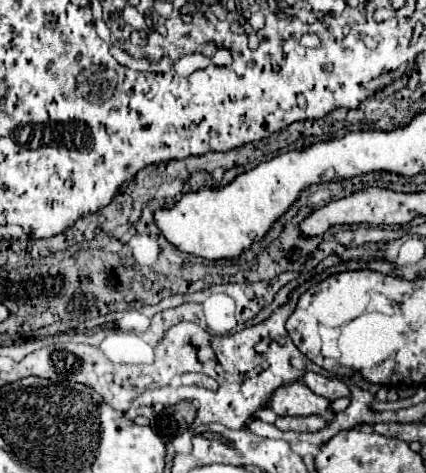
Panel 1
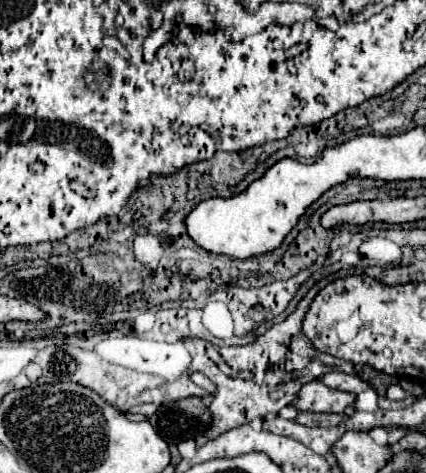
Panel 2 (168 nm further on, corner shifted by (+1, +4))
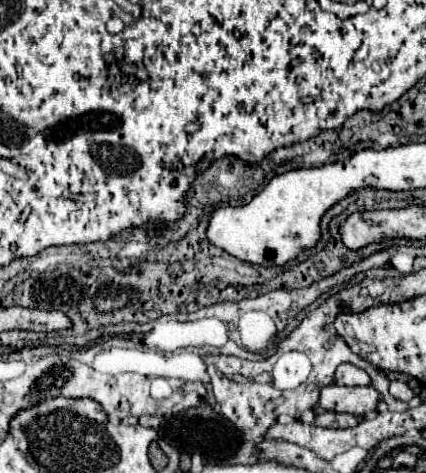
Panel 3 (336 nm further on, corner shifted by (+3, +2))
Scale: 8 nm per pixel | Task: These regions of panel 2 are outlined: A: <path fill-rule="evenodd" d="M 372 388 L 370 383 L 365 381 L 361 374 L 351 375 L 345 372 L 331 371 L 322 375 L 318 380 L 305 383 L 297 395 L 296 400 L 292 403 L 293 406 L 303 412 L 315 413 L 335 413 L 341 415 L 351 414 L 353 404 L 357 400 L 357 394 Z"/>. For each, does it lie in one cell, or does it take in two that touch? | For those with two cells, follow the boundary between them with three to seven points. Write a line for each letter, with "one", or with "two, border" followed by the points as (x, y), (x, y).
A: two, border (320, 378), (323, 383), (330, 387), (356, 394)

